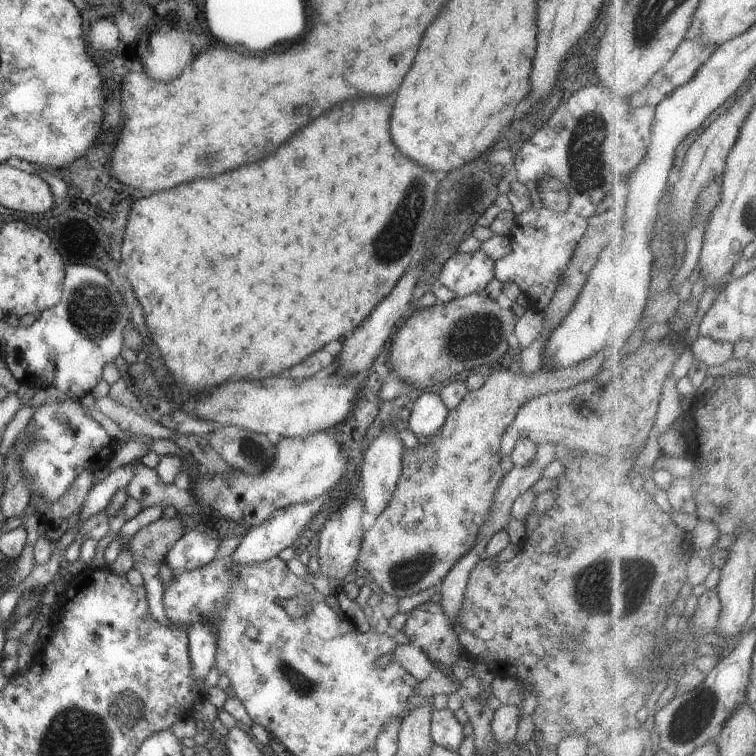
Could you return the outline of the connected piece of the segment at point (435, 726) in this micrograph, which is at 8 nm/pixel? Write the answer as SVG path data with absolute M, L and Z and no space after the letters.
M448 708L432 710L431 739L434 743L450 750L458 750L464 738L463 724L454 717Z

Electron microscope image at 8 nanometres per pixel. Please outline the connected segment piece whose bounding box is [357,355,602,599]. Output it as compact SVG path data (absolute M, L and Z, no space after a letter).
M602 355L590 357L575 367L544 371L529 375L498 368L489 373L480 388L468 391L462 402L449 410L446 422L425 443L407 448L402 455L402 474L387 509L365 531L357 558L361 573L368 573L382 588L383 595L397 599L412 596L430 586L438 586L450 569L476 544L483 524L489 519L493 496L505 472L501 467L500 437L516 418L518 409L532 397L564 390L595 377Z

